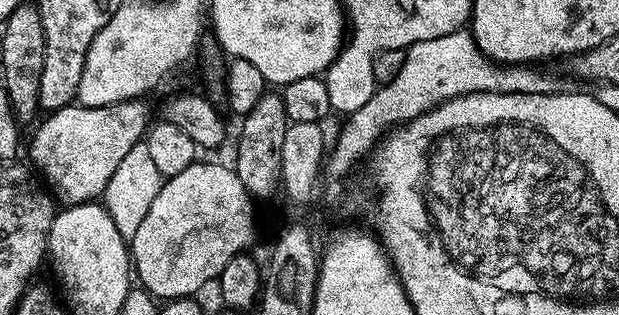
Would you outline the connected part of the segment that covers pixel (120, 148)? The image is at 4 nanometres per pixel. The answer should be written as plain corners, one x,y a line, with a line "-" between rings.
137,99
89,109
82,104
73,103
51,110
45,116
48,118
35,126
37,129
32,133
32,142
29,145
27,142
26,153
28,149
32,156
31,164
51,186
55,196
64,200
65,206
84,205
88,201
96,201
103,194
104,188
110,183
110,175
118,171
118,163
126,159
130,147
141,144
149,128
146,102
147,100

